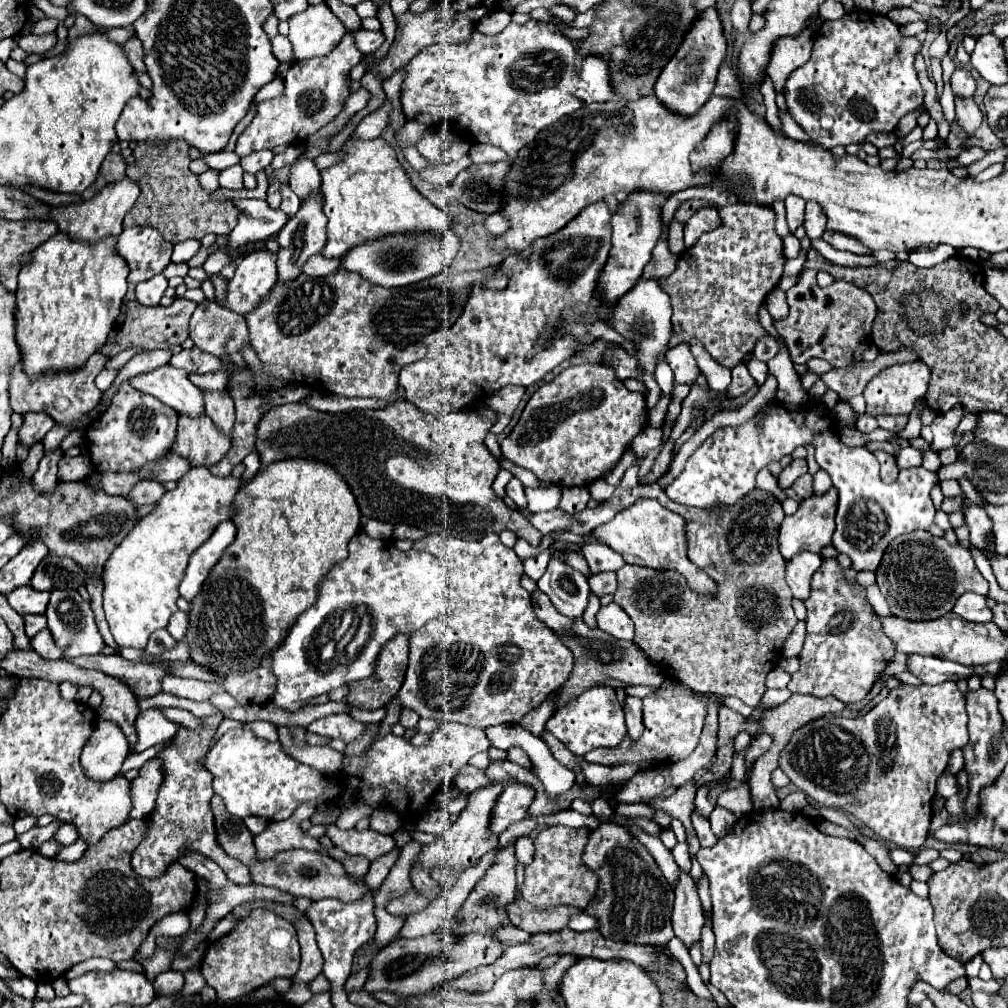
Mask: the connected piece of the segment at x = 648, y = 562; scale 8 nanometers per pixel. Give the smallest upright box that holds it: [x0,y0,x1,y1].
[556,498,716,594]

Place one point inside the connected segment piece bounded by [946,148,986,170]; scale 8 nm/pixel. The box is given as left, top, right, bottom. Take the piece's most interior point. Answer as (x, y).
(971, 155)

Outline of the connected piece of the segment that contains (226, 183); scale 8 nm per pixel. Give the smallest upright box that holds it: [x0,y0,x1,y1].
[220,164,244,190]

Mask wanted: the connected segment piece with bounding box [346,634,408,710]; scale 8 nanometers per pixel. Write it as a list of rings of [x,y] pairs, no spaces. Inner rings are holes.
[[[396,634],[388,640],[384,650],[376,658],[376,670],[372,678],[350,682],[346,702],[360,706],[362,710],[384,708],[400,690],[408,666],[408,636]]]

